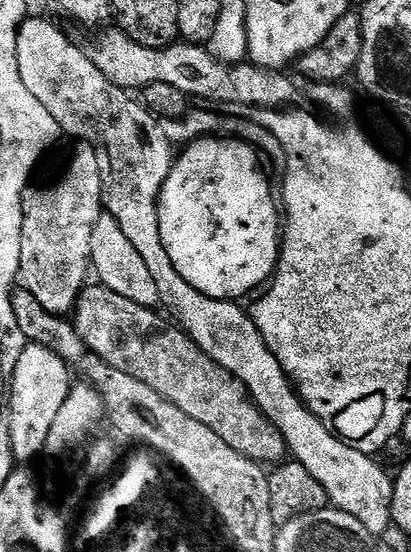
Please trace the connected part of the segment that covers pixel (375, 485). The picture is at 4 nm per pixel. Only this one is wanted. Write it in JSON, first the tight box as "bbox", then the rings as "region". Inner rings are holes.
{"bbox":[18,16,394,536],"region":[[[33,16],[25,17],[24,23],[20,25],[18,32],[18,70],[22,76],[22,82],[26,84],[26,88],[34,95],[34,100],[40,101],[42,108],[46,108],[46,112],[50,112],[50,116],[54,116],[54,120],[61,128],[65,135],[73,134],[76,138],[81,138],[81,143],[87,144],[94,151],[96,159],[98,160],[98,172],[102,176],[102,188],[100,189],[100,201],[103,209],[110,216],[114,216],[114,220],[118,220],[118,225],[122,227],[122,233],[130,239],[130,244],[134,244],[134,249],[142,256],[143,262],[146,263],[146,269],[154,275],[154,284],[160,293],[160,306],[163,309],[168,309],[172,313],[171,321],[179,326],[184,333],[189,334],[194,340],[194,344],[198,344],[198,348],[202,348],[202,352],[206,352],[206,356],[210,356],[223,368],[226,372],[230,372],[233,378],[240,383],[248,392],[248,397],[255,402],[256,407],[260,413],[265,414],[273,424],[278,428],[278,432],[284,437],[284,443],[288,445],[288,454],[291,455],[295,461],[302,464],[302,468],[307,468],[311,474],[314,475],[314,480],[318,480],[318,484],[322,484],[322,488],[326,488],[326,496],[329,503],[335,509],[346,512],[350,516],[354,516],[354,520],[359,520],[366,528],[366,532],[370,532],[374,536],[383,536],[388,533],[390,527],[393,525],[392,520],[392,483],[394,481],[391,473],[387,474],[382,467],[376,463],[377,459],[371,454],[363,454],[358,452],[358,448],[350,448],[341,438],[336,437],[332,431],[326,428],[326,424],[322,424],[322,420],[318,420],[318,416],[314,416],[314,412],[310,412],[310,408],[304,403],[304,399],[300,397],[297,389],[292,384],[287,372],[282,366],[278,364],[278,360],[270,348],[266,344],[266,340],[258,332],[258,328],[252,323],[252,315],[247,309],[243,310],[243,305],[237,304],[235,301],[223,302],[217,298],[208,298],[202,292],[198,292],[198,288],[194,288],[190,284],[186,284],[186,280],[182,280],[182,276],[178,276],[178,268],[174,268],[174,264],[170,264],[170,256],[166,256],[166,248],[162,244],[160,236],[160,225],[158,224],[158,212],[160,211],[160,193],[164,187],[164,181],[167,180],[172,171],[172,164],[174,161],[174,153],[172,154],[172,142],[164,135],[164,130],[159,126],[156,115],[147,109],[143,101],[137,100],[129,91],[124,90],[120,86],[115,86],[110,80],[106,80],[106,76],[102,76],[102,72],[98,72],[98,68],[91,60],[88,59],[88,54],[85,49],[79,50],[58,27],[52,22],[47,22],[44,18],[32,18]]]}

